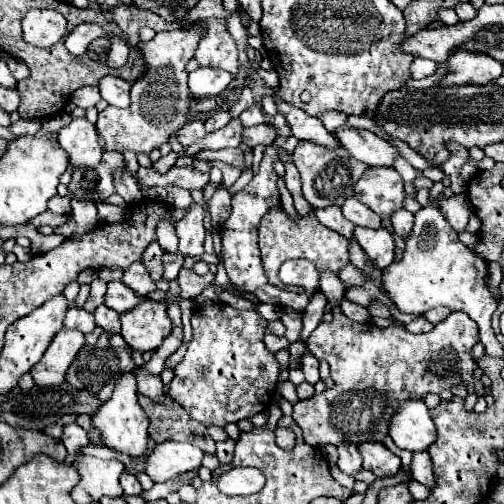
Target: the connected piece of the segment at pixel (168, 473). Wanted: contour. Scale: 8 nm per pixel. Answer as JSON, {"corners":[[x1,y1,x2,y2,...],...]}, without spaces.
{"corners":[[166,441,166,443,156,445,152,453,148,455,146,475,154,483,162,483,180,473,198,469,202,465,202,457,204,453,190,443]]}

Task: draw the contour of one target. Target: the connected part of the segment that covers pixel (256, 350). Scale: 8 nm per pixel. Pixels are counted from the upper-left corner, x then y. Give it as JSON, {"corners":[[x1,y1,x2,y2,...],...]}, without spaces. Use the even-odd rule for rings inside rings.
{"corners":[[224,303,198,307,192,315,194,339,188,345,184,359,174,367,174,379,170,383,168,395,176,403,180,403,192,415,192,419,196,419,206,427,208,425,226,427,228,423,238,423,240,419,248,419,256,413,266,411,268,405,272,403,278,373,280,373,280,363,276,361,274,353,266,349,262,341,266,327,268,321,256,311,238,311]]}

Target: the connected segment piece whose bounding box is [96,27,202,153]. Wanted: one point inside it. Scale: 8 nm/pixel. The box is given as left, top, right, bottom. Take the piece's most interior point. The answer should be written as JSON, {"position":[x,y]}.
{"position":[159,107]}

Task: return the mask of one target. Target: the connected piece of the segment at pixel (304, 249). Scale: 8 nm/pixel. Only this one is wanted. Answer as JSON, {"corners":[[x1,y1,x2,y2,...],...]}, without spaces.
{"corners":[[274,209,262,219,258,227,258,239,260,239,260,253,262,253,262,265,264,265,266,277,274,285,282,283,278,279,278,269,288,259,308,259,316,263,318,269,324,269,324,271,330,269,334,273,338,273,344,265,350,263,348,259,350,241,334,231,328,231,328,227,320,225,314,213,310,213,306,219,298,217,298,221,290,221,284,209]]}

